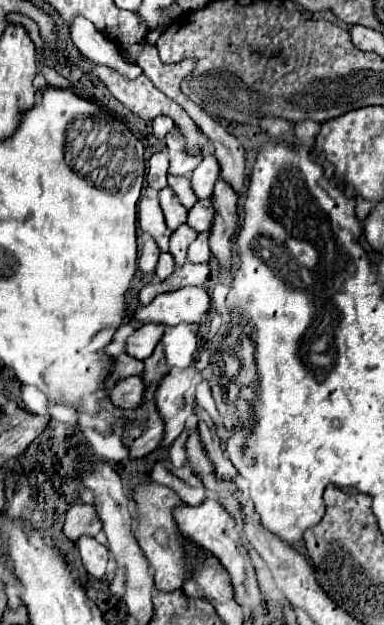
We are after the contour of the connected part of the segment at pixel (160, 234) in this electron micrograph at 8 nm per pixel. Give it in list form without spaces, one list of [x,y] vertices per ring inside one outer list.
[[[143,197],[139,201],[137,221],[139,221],[141,231],[147,231],[147,233],[153,235],[153,239],[159,243],[159,249],[161,251],[169,251],[169,239],[171,239],[173,231],[167,229],[165,217],[163,217],[163,211],[161,211],[157,199]]]

